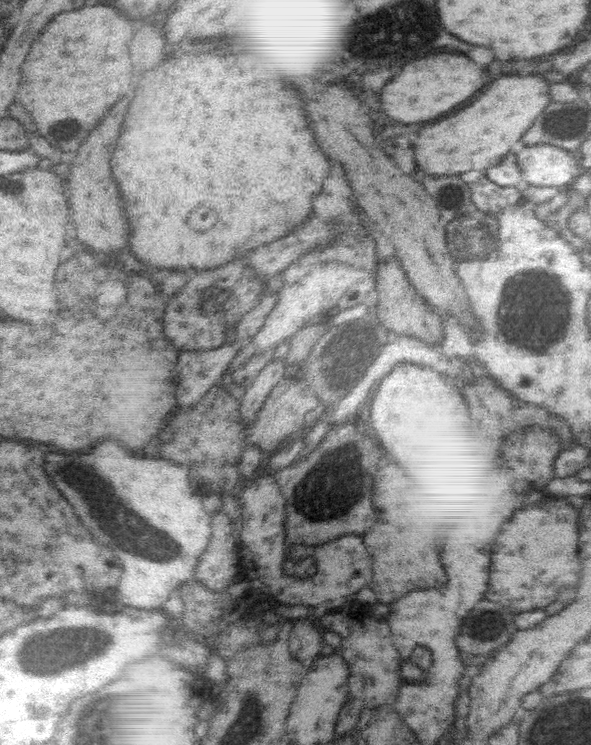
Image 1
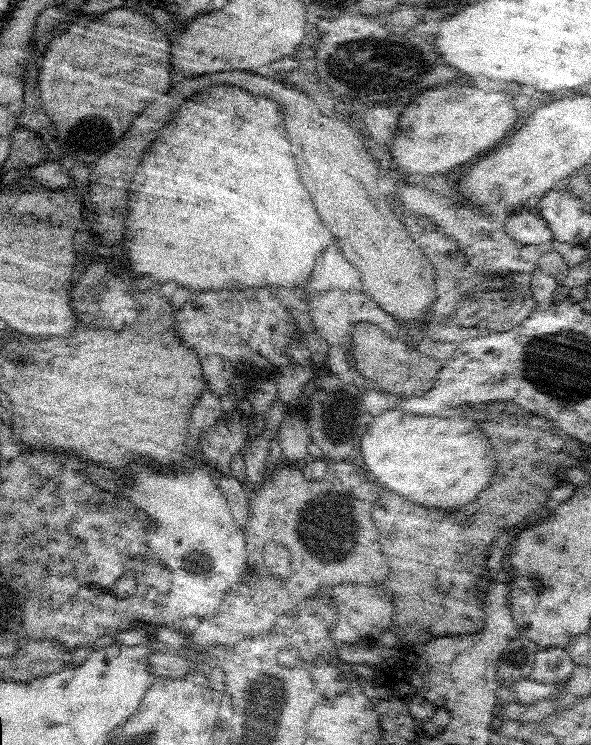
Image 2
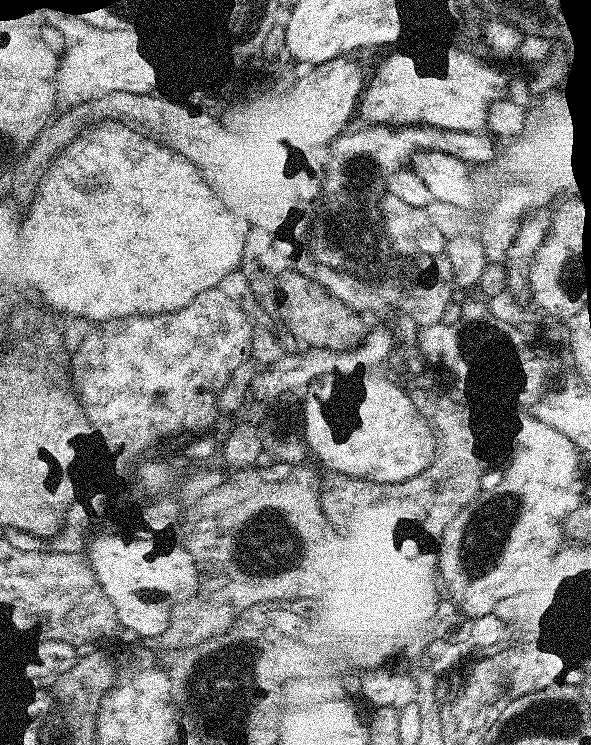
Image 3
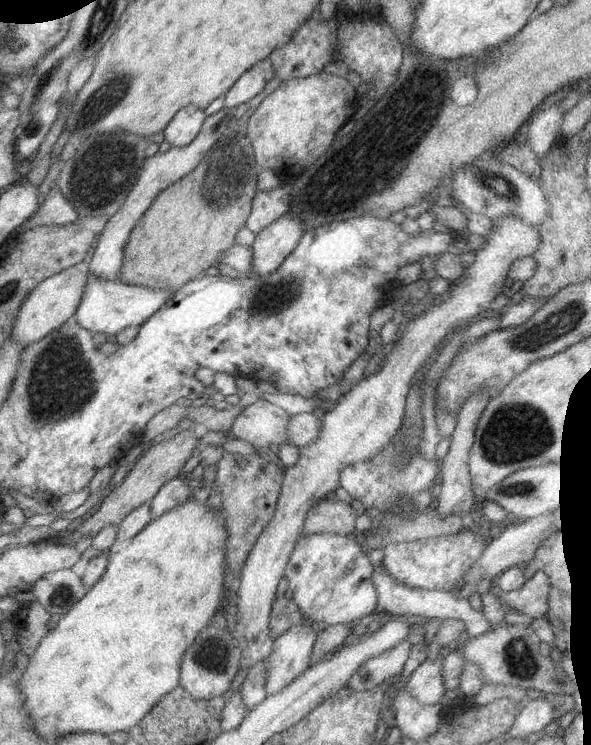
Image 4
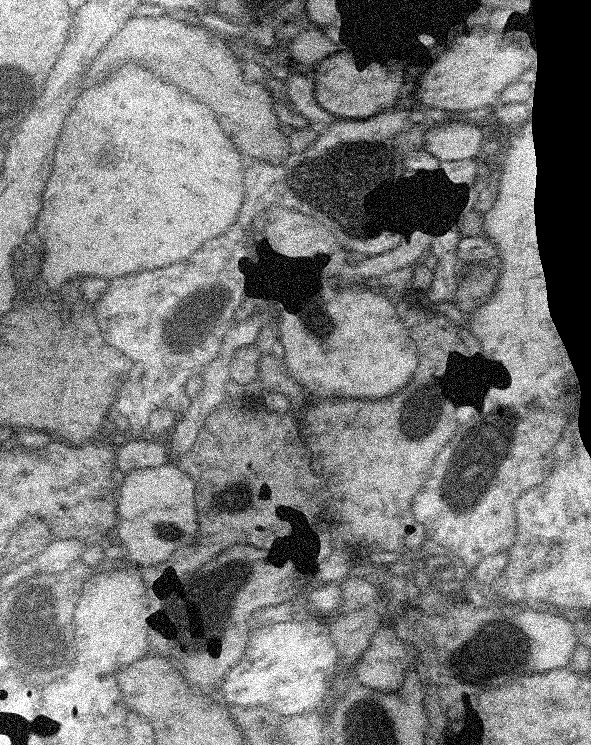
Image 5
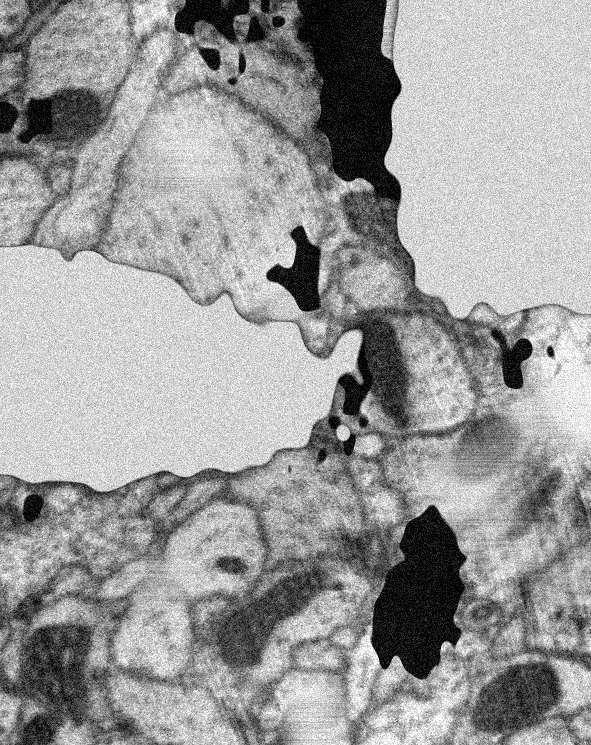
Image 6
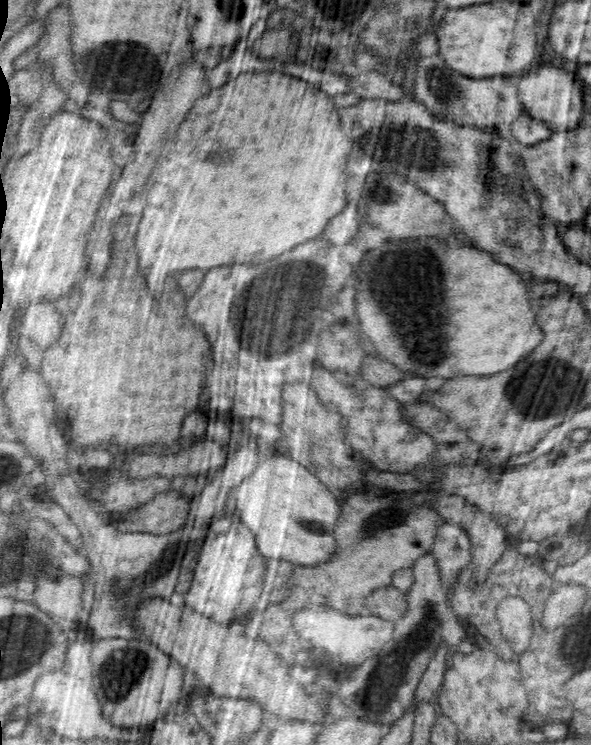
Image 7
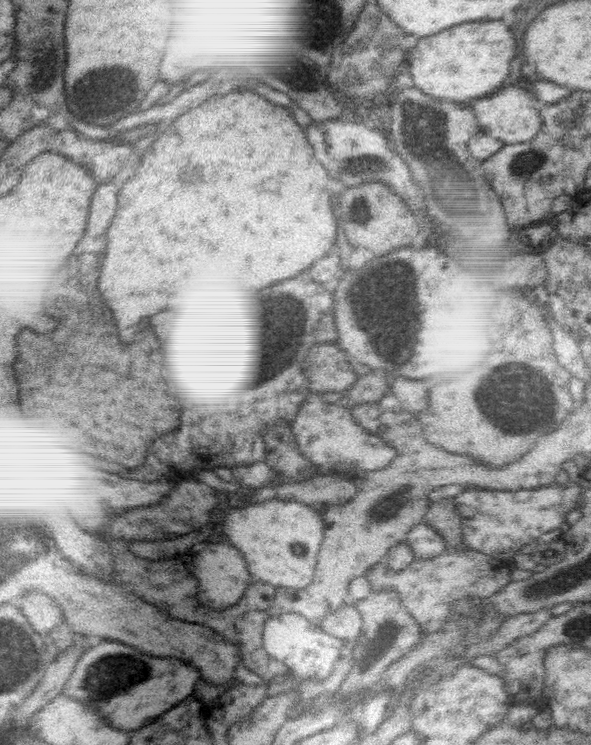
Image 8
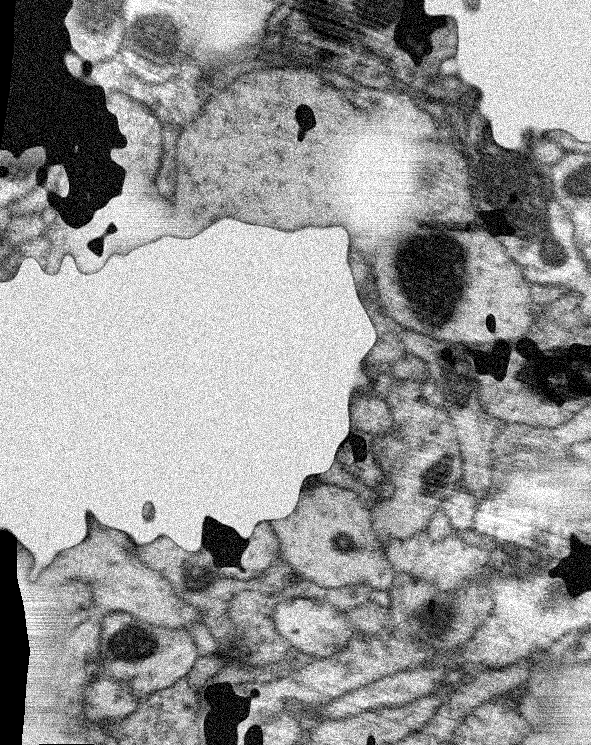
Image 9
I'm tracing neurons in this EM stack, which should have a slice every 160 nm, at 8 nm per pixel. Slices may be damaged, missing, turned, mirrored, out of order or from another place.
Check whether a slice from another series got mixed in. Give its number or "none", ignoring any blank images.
4

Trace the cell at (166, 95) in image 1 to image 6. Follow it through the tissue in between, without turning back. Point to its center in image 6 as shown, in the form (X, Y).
(213, 208)

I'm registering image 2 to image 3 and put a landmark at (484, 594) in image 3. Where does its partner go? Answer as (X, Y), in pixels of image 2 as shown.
(547, 626)

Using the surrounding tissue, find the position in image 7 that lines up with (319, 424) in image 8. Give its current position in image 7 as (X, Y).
(341, 408)

